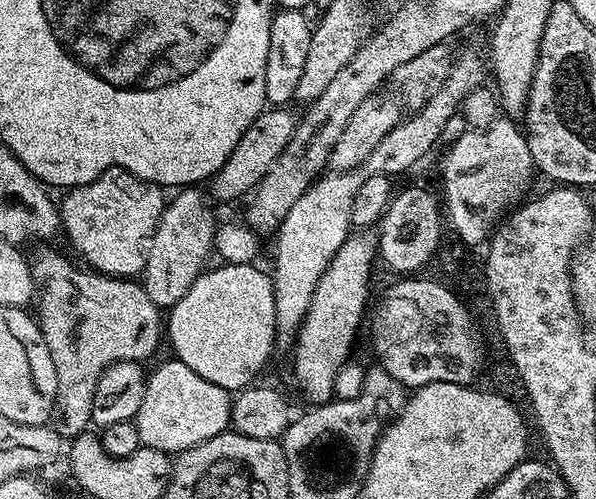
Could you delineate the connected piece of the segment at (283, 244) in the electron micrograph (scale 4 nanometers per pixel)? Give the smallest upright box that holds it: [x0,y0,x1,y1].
[272,50,488,347]

